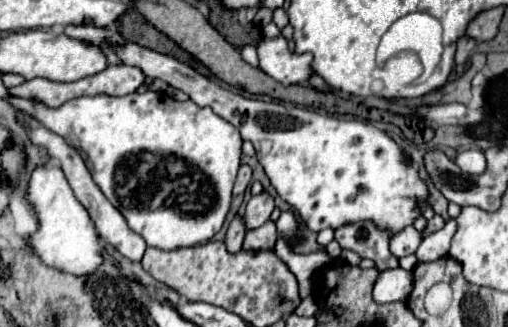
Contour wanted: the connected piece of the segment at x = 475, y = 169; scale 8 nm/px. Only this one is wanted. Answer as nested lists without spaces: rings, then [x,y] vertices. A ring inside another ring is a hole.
[[[461,151],[455,157],[455,163],[465,171],[465,173],[483,173],[485,171],[485,155],[481,151]]]

